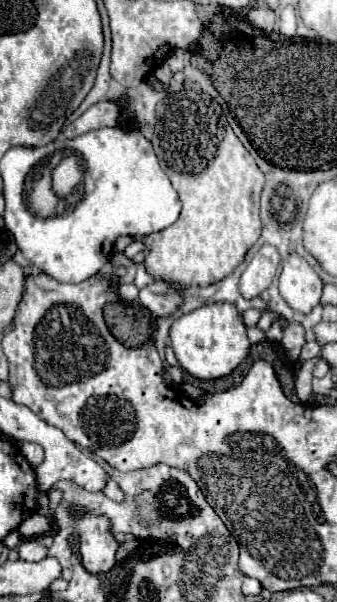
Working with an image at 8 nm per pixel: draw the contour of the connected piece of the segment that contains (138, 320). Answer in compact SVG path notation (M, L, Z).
M109 302L103 308L107 328L123 346L139 346L153 336L153 326L147 310L141 304Z

